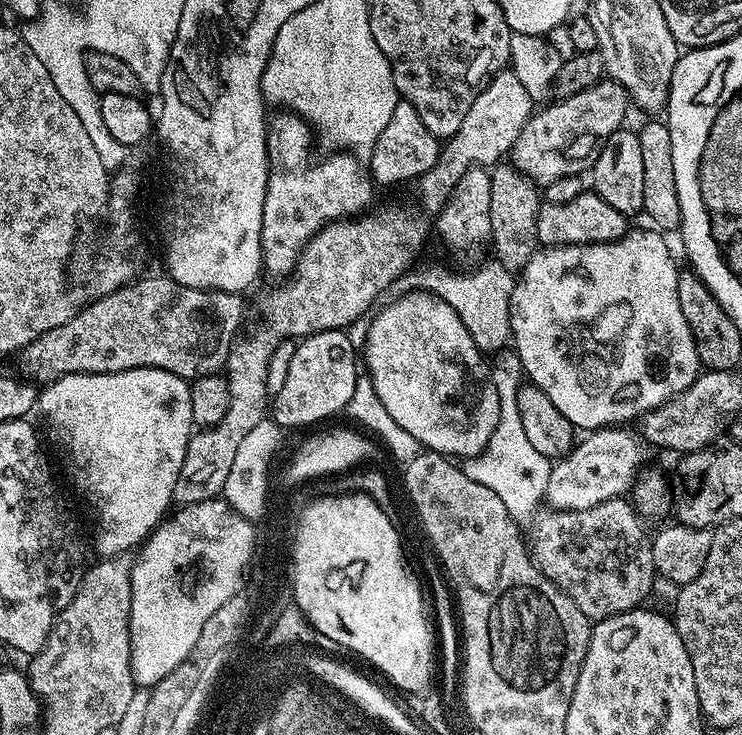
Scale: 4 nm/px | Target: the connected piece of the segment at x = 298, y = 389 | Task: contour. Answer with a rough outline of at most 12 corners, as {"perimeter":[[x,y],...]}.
{"perimeter":[[347,331],[296,344],[286,386],[270,400],[284,430],[343,413],[358,348]]}

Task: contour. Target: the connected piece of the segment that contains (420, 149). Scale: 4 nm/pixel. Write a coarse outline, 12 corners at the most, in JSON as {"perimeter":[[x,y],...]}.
{"perimeter":[[401,99],[372,147],[377,185],[419,181],[442,144]]}

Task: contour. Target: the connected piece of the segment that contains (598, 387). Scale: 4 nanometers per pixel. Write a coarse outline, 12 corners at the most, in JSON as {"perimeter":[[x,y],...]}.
{"perimeter":[[659,231],[510,298],[525,377],[573,429],[624,426],[696,381]]}

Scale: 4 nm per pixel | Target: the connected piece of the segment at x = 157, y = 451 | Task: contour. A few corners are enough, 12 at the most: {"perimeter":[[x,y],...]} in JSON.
{"perimeter":[[161,368],[39,389],[96,544],[119,557],[173,505],[194,433]]}

